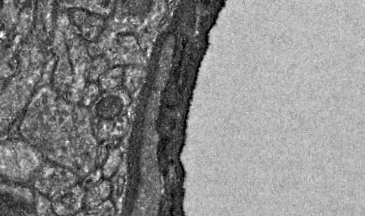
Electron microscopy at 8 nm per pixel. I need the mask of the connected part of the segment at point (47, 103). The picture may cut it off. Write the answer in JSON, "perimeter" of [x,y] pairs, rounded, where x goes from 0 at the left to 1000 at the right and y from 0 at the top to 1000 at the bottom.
{"perimeter":[[[140,389],[96,417],[60,532],[49,606],[60,644],[115,708],[123,745],[189,782],[219,833],[266,773],[274,657],[255,616],[244,495],[186,472]]]}

